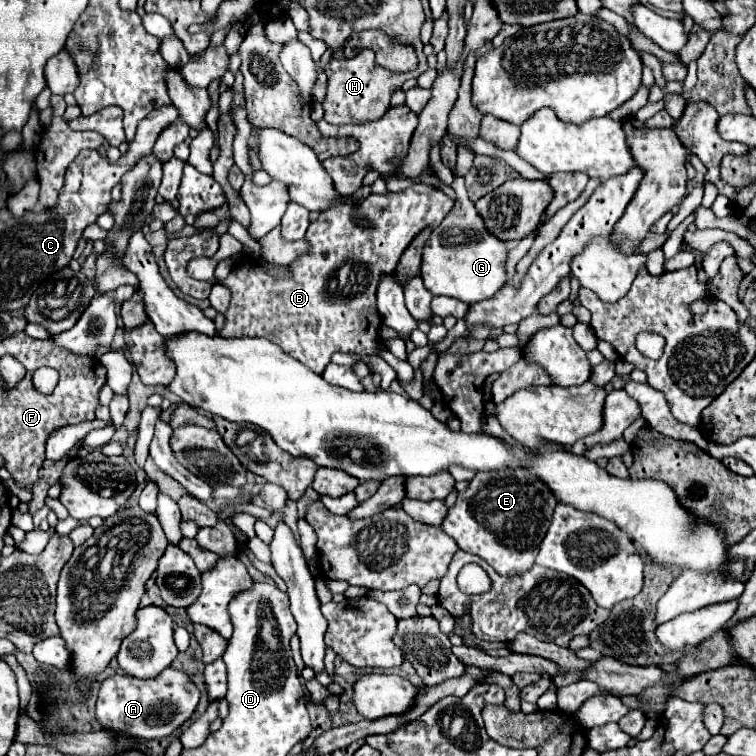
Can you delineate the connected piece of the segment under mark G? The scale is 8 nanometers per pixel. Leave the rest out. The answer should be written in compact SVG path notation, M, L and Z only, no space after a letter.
M447 134L441 140L441 160L453 172L451 188L457 194L457 202L453 210L443 218L443 222L431 232L431 238L423 248L421 278L425 288L433 296L449 296L467 304L475 304L485 298L491 298L505 284L503 264L507 258L507 248L501 240L487 232L481 216L475 210L475 204L467 198L465 178L455 174L457 148Z

